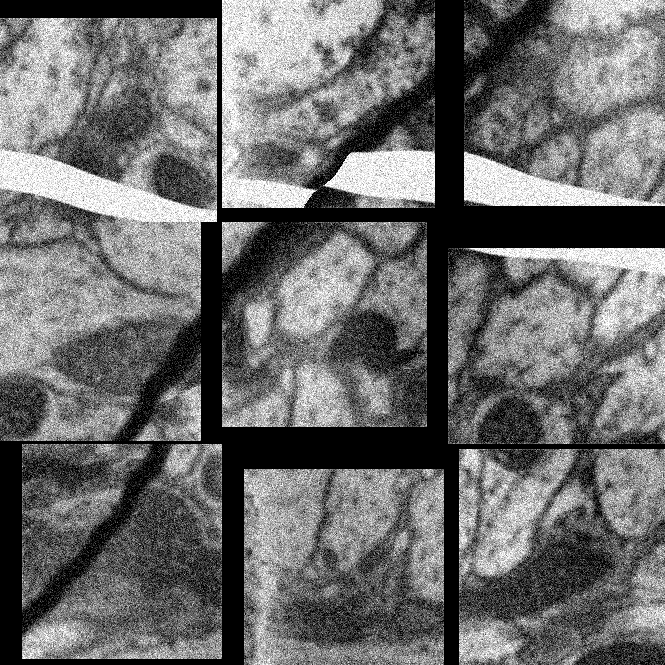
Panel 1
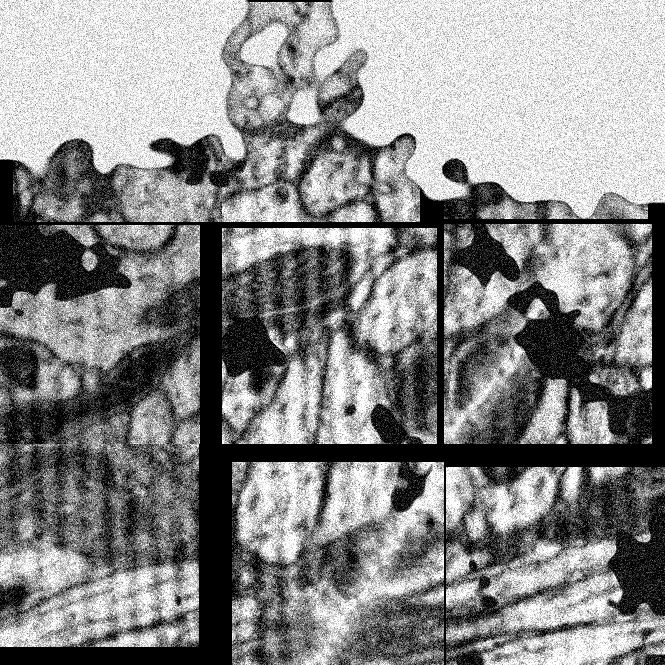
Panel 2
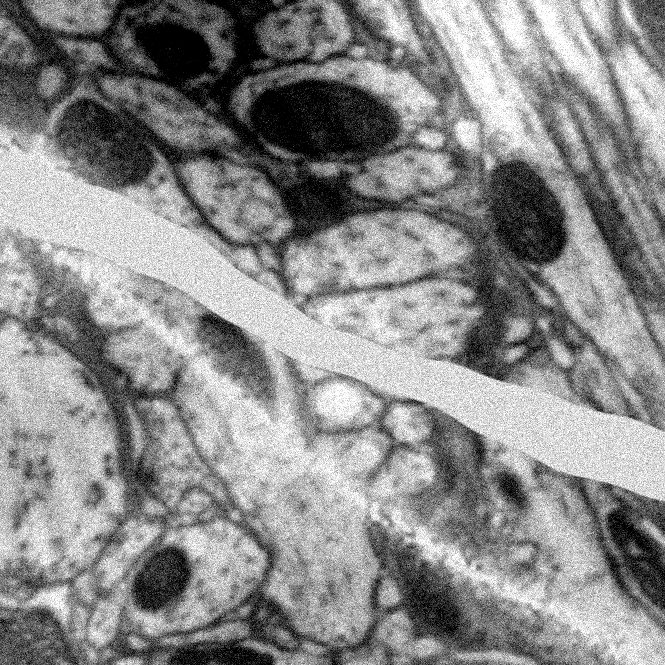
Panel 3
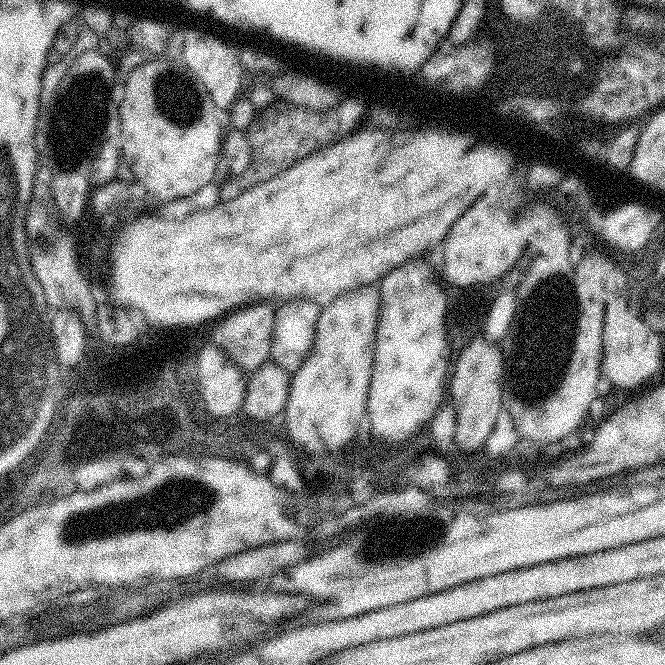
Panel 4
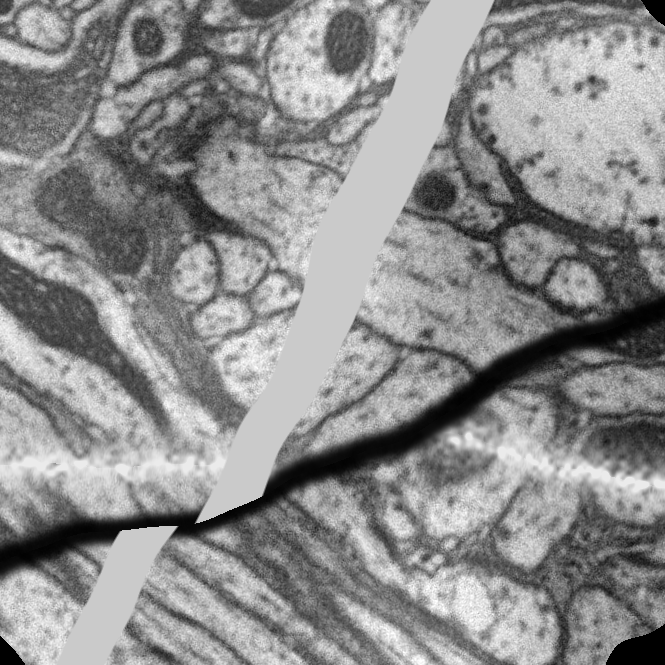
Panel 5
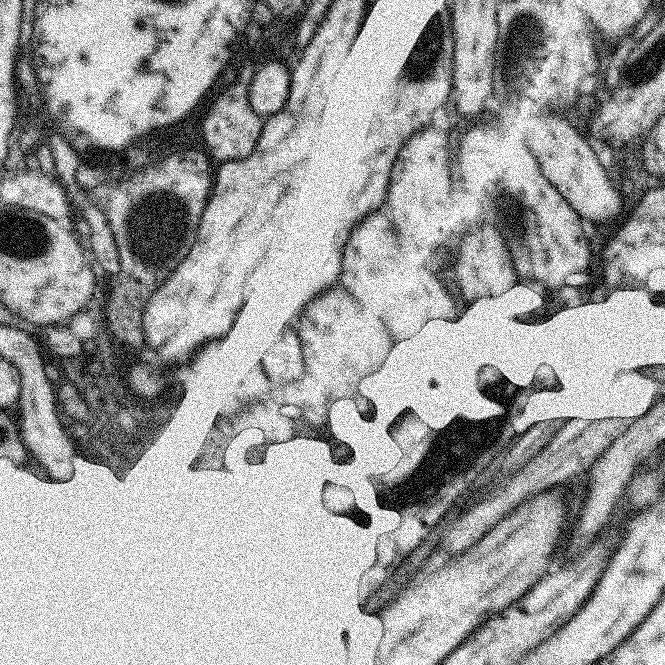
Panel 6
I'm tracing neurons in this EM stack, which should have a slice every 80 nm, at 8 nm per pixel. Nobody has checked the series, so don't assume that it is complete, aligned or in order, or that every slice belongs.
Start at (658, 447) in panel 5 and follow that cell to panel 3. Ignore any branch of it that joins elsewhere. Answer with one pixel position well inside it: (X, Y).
(179, 38)

